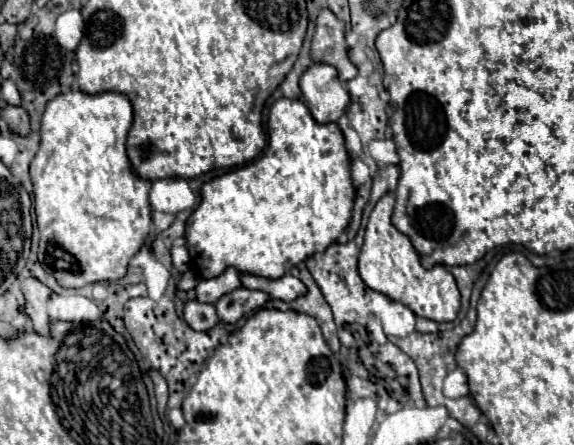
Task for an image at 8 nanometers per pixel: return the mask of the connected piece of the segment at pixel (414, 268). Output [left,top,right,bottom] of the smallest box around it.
[358,194,460,322]

